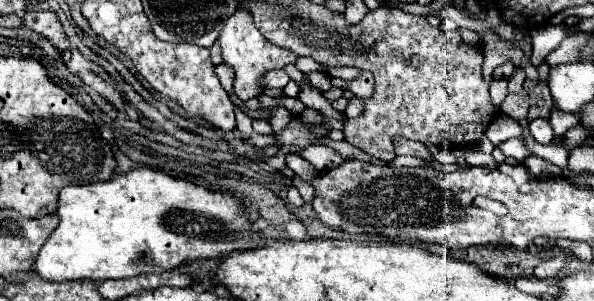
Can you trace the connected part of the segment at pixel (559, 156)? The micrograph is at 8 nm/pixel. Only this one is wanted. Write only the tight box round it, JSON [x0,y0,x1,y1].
[545,146,569,168]

